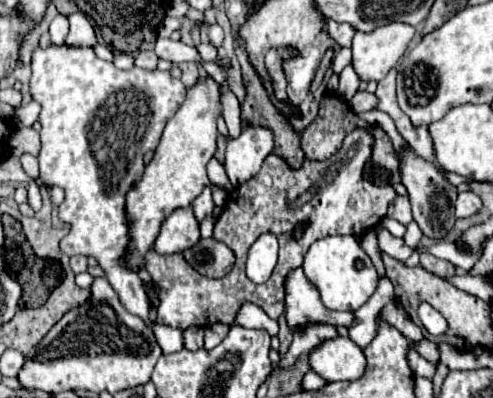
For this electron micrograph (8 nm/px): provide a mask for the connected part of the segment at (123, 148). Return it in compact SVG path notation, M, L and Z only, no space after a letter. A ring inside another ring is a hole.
M56 46L50 48L36 48L32 52L32 80L30 80L30 94L36 102L40 102L42 112L38 122L42 124L40 138L40 182L44 186L60 186L66 192L64 202L58 206L60 220L70 224L70 232L60 242L60 250L66 256L86 254L98 260L100 268L106 272L106 278L114 292L118 294L122 306L130 312L140 316L146 326L152 328L152 320L148 318L148 296L142 288L142 280L134 270L126 266L130 256L130 230L132 222L126 214L126 194L130 186L142 178L144 170L144 154L148 150L156 150L160 142L162 128L182 104L186 96L186 86L172 78L170 72L160 70L142 70L132 68L128 72L118 70L112 62L100 60L92 48L72 48L72 46Z

